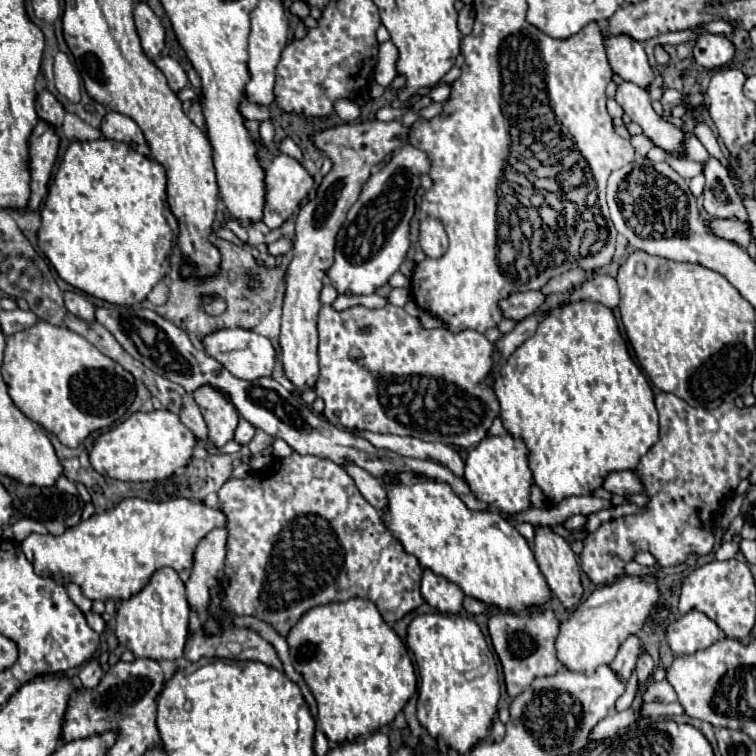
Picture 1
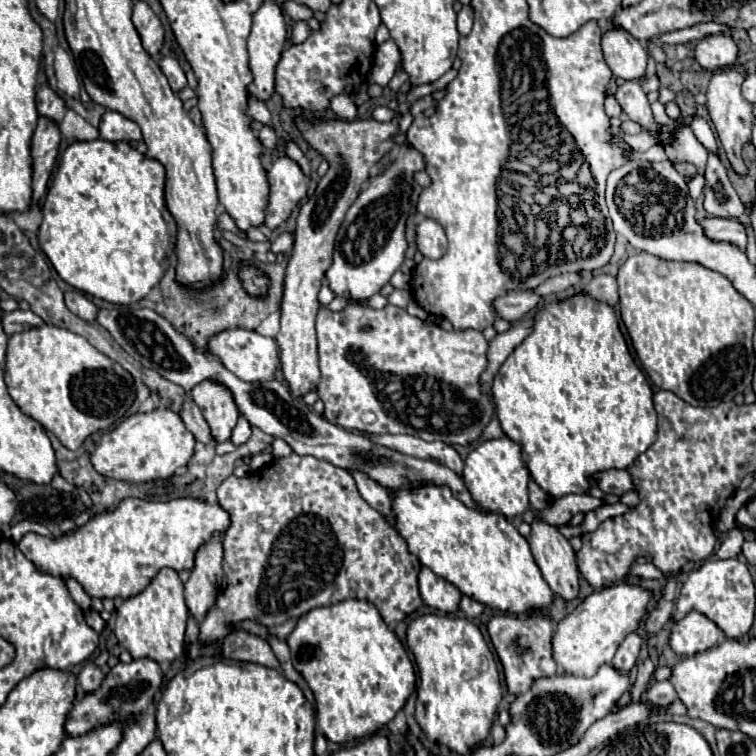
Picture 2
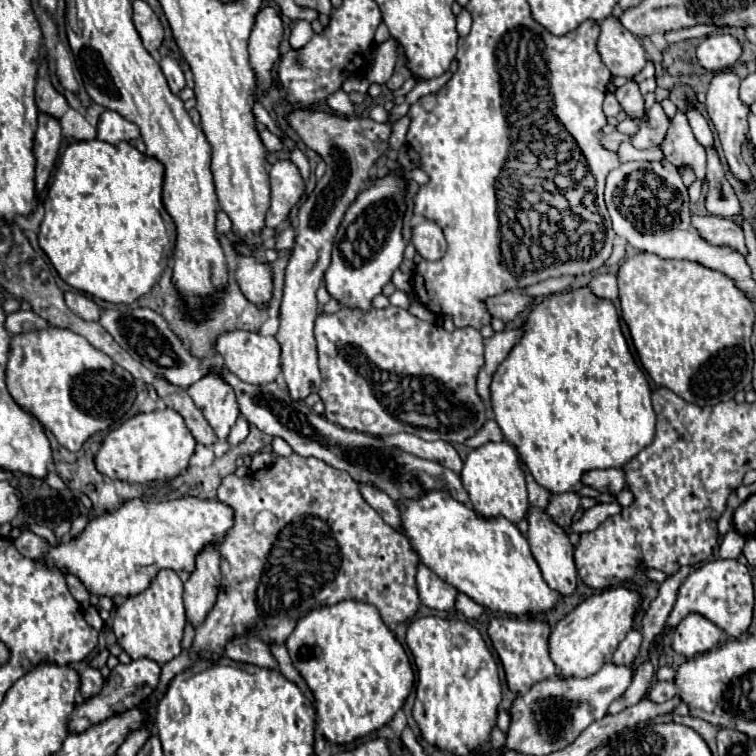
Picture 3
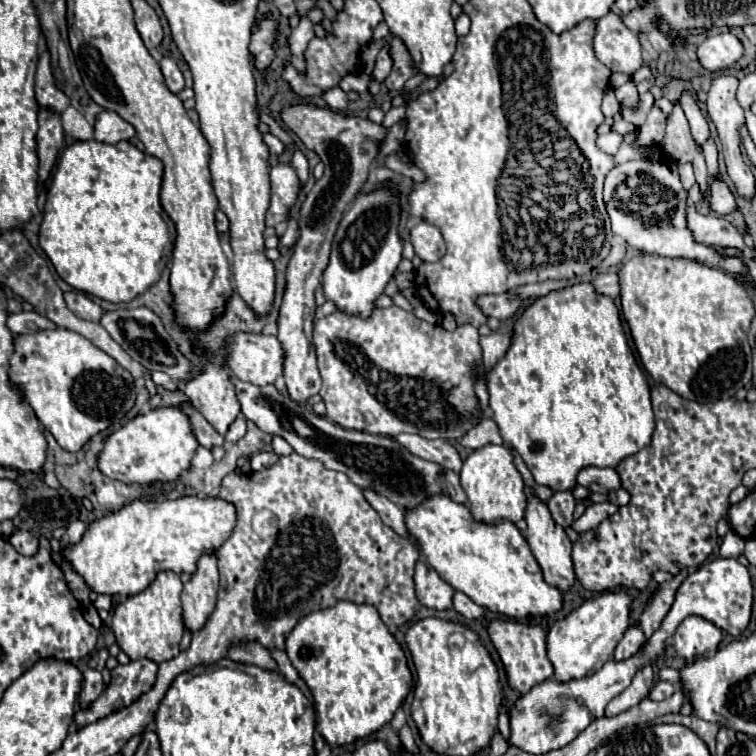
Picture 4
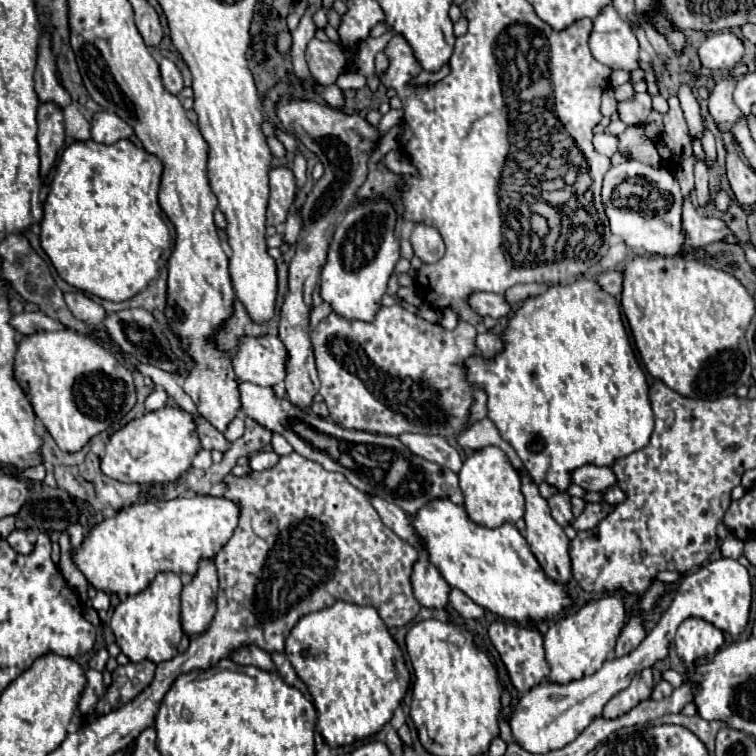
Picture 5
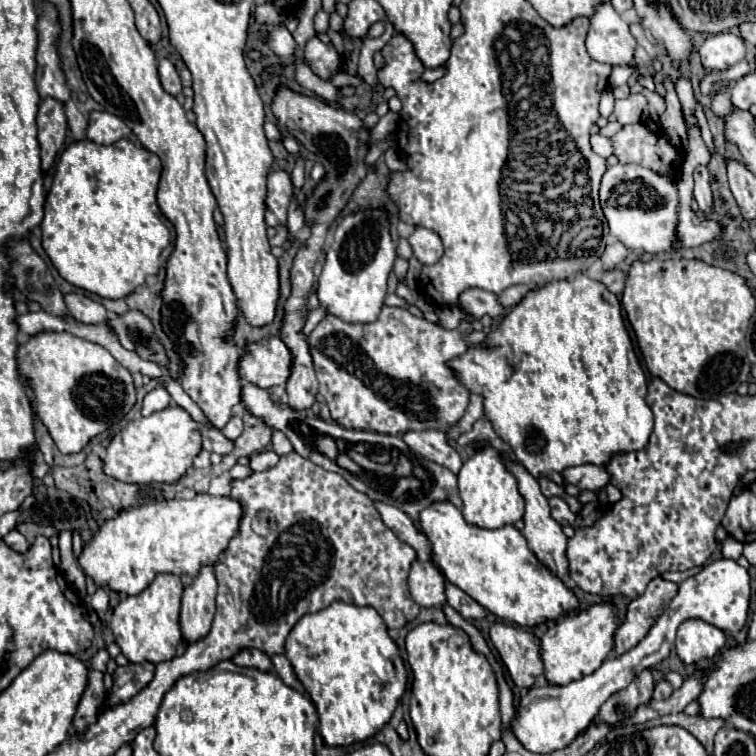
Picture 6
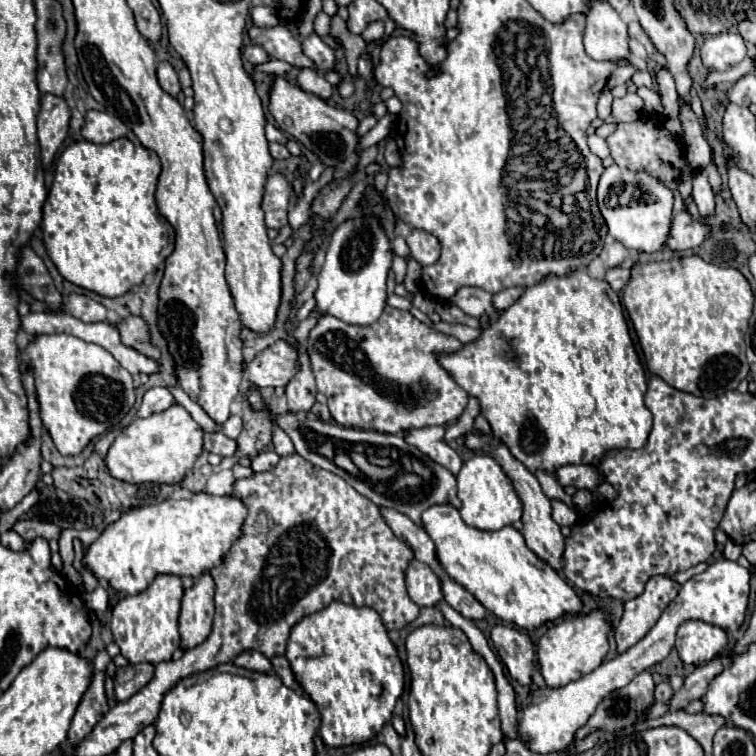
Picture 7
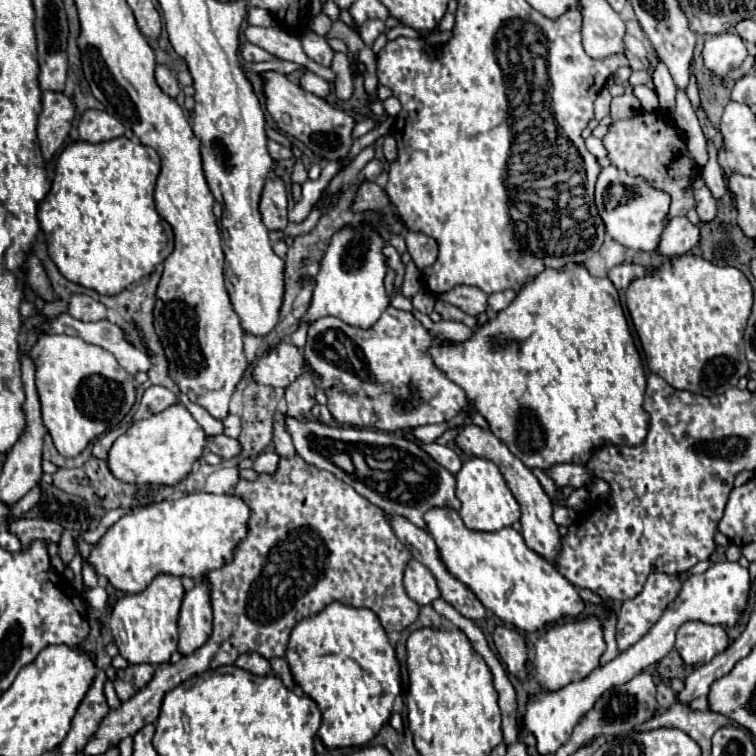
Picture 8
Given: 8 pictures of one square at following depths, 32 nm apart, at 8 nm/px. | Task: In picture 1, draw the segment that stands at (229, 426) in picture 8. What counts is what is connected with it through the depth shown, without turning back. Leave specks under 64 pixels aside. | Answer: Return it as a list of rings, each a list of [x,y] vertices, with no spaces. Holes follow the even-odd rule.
[[[240,418],[238,426],[236,426],[236,432],[234,432],[234,442],[238,442],[238,444],[248,444],[248,442],[252,440],[252,436],[254,436],[254,426],[248,424],[248,420]]]

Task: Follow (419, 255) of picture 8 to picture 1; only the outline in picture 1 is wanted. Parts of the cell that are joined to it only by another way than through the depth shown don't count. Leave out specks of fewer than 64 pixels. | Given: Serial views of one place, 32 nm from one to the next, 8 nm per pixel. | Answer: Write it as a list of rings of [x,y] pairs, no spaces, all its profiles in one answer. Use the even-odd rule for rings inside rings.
[[[426,218],[420,222],[420,248],[428,258],[440,258],[448,248],[448,236],[444,226],[436,218]]]

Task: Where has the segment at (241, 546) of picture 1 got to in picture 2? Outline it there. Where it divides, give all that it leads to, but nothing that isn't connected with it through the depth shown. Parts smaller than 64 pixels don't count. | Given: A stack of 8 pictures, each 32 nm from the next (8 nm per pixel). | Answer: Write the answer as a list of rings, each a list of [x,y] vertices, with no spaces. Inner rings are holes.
[[[290,454],[288,458],[276,458],[274,464],[266,466],[258,472],[250,472],[244,478],[236,478],[234,474],[228,476],[218,488],[218,502],[220,502],[222,508],[226,508],[230,512],[232,524],[224,534],[224,560],[222,560],[224,562],[222,564],[224,582],[222,582],[222,588],[220,588],[220,594],[218,594],[218,600],[216,600],[214,608],[208,612],[206,620],[200,624],[200,634],[198,634],[200,644],[220,644],[220,640],[224,640],[224,636],[228,636],[228,632],[240,630],[242,620],[256,620],[256,622],[264,624],[272,636],[276,636],[278,640],[286,640],[302,614],[310,612],[312,608],[336,604],[336,602],[342,602],[342,600],[348,600],[348,598],[372,602],[378,608],[382,620],[388,626],[408,618],[412,612],[416,612],[422,606],[422,598],[420,598],[420,592],[418,592],[420,560],[412,552],[408,552],[406,540],[382,518],[382,514],[376,512],[374,508],[368,508],[368,504],[364,504],[364,498],[360,496],[360,492],[356,488],[356,482],[354,482],[354,478],[348,470],[336,468],[336,466],[328,464],[326,460],[318,460],[314,456]]]

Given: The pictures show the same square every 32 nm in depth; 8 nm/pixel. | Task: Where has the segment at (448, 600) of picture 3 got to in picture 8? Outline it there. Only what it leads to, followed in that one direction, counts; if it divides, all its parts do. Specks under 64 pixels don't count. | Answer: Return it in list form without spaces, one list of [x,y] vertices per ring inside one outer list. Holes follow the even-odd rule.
[[[410,560],[404,568],[404,588],[406,588],[408,596],[414,602],[418,602],[420,606],[430,604],[432,600],[440,598],[436,578],[424,564],[420,564],[416,560]]]

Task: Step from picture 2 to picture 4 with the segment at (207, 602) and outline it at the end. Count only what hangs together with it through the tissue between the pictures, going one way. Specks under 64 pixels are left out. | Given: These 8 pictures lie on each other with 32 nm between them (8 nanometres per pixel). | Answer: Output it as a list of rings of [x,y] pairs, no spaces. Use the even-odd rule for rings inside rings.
[[[204,554],[198,560],[198,570],[192,574],[192,580],[184,584],[182,594],[182,618],[184,626],[190,632],[204,628],[208,616],[212,616],[216,608],[216,592],[218,592],[218,564],[214,554]]]

